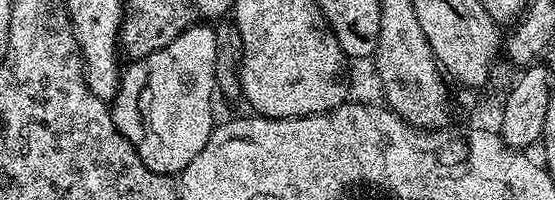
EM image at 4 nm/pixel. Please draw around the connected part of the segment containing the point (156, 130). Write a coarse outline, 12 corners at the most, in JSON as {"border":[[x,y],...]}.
{"border":[[216,33],[133,60],[116,129],[177,177],[214,132]]}

